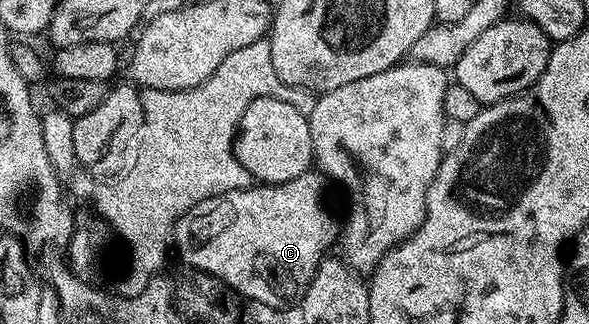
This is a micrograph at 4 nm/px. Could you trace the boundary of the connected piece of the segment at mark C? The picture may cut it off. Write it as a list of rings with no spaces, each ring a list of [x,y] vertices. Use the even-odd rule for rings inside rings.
[[[308,172],[304,176],[296,176],[296,180],[288,180],[284,184],[251,184],[244,190],[229,190],[227,194],[218,194],[214,198],[204,200],[200,204],[196,204],[184,216],[180,216],[174,224],[172,231],[173,245],[178,245],[178,254],[183,258],[187,267],[203,270],[206,274],[212,274],[215,278],[226,283],[235,294],[243,299],[251,298],[254,302],[259,302],[262,306],[290,306],[301,303],[304,292],[308,288],[308,284],[312,284],[312,280],[316,276],[318,266],[322,263],[322,259],[327,257],[330,245],[337,243],[340,238],[340,226],[332,215],[326,211],[326,206],[322,203],[322,181],[323,175],[318,172]]]

